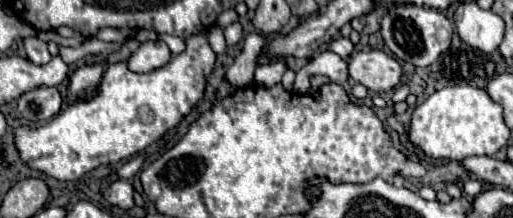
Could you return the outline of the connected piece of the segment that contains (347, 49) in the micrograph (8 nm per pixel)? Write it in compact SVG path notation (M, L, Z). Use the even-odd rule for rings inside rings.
M336 38L328 44L328 48L333 52L338 52L338 56L342 58L348 58L354 52L354 44L348 38Z

